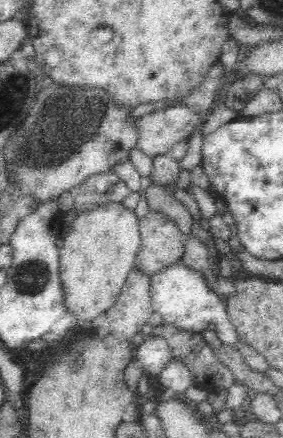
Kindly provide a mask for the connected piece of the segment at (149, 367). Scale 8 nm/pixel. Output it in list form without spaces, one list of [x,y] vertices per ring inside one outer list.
[[[147,336],[145,342],[135,347],[133,358],[139,361],[147,376],[159,376],[167,362],[172,360],[172,352],[162,336]]]

